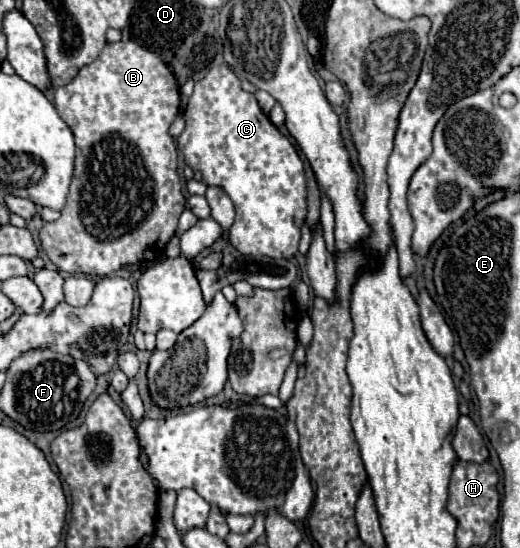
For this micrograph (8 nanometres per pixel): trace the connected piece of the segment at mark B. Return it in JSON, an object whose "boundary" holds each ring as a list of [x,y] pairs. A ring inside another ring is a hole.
{"boundary":[[[118,41],[118,43],[106,43],[102,55],[82,67],[82,71],[78,71],[78,75],[66,85],[66,87],[58,87],[54,93],[54,107],[58,111],[58,115],[64,119],[64,123],[70,127],[70,131],[74,133],[76,139],[76,167],[74,167],[74,179],[70,185],[70,195],[68,195],[68,203],[62,209],[62,215],[58,221],[46,223],[40,229],[40,243],[42,249],[46,251],[48,259],[60,269],[66,271],[70,275],[76,273],[84,273],[84,275],[110,275],[126,265],[138,263],[138,261],[152,261],[156,257],[160,257],[164,253],[166,243],[170,241],[170,237],[176,233],[176,225],[178,225],[178,217],[184,211],[184,195],[182,195],[182,185],[180,185],[180,177],[178,177],[178,151],[176,151],[176,143],[174,139],[168,135],[168,127],[172,125],[172,121],[176,119],[178,111],[180,111],[180,93],[178,93],[178,83],[176,77],[172,73],[172,69],[162,61],[162,57],[154,51],[144,49],[142,45],[138,45],[136,41]]]}

